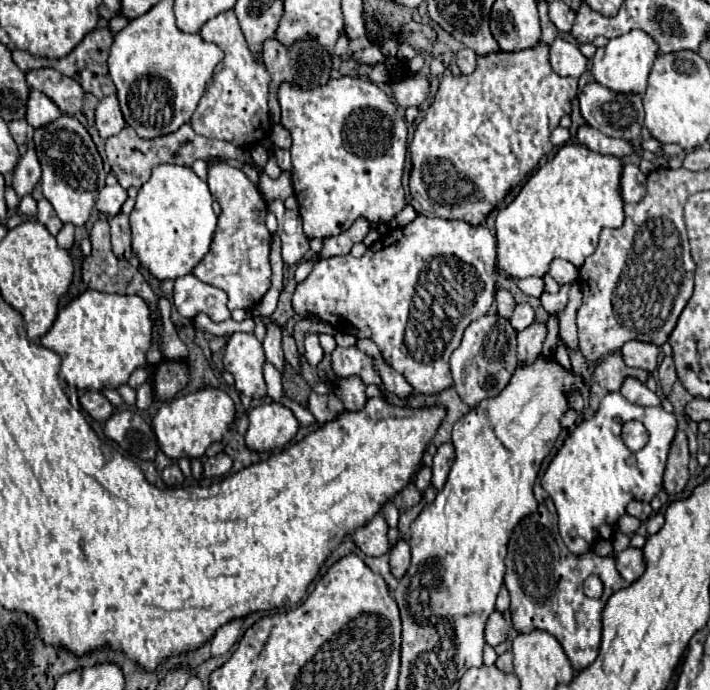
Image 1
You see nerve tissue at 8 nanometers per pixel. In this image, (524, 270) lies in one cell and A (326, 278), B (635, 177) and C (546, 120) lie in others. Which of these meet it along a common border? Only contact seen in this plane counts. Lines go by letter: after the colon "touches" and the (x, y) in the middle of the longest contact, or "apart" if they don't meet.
A: touches (495, 254)
B: touches (619, 185)
C: touches (535, 168)

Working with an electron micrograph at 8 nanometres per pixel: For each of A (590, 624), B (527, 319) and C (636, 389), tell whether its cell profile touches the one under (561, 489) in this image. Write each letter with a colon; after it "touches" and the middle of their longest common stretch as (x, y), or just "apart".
A: touches (559, 531)
B: apart
C: touches (637, 403)

